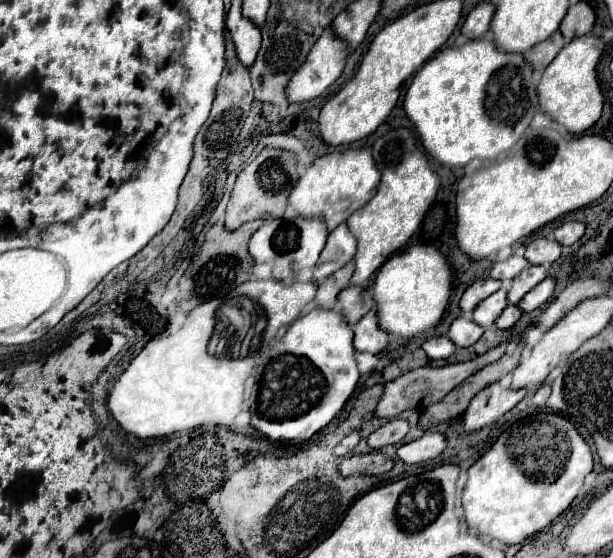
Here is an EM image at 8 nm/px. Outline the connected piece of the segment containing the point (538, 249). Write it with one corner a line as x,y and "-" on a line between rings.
536,239
526,247
526,259
532,265
550,265
560,257
560,245
554,239

